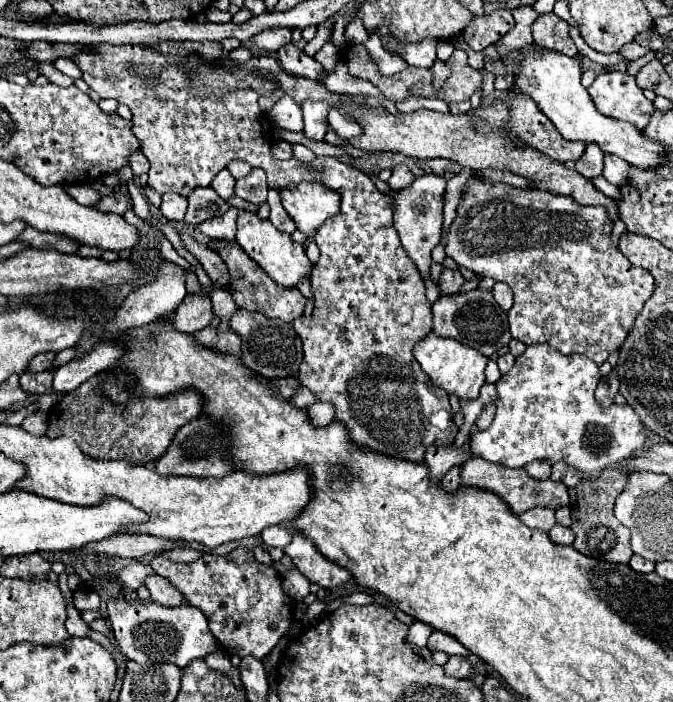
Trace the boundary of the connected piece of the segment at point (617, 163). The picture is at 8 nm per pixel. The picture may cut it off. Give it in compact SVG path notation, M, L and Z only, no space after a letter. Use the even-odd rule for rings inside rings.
M604 155L604 171L602 175L612 183L612 185L624 185L626 175L628 175L628 163L616 155Z

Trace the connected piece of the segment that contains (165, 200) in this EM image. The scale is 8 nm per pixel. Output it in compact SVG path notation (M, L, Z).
M170 191L168 195L162 195L162 205L160 205L160 211L166 219L172 219L172 221L182 221L184 219L184 213L186 213L186 197L182 195L176 195L174 191Z

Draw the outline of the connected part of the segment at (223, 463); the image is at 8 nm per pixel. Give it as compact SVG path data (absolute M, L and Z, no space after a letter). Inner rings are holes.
M206 413L192 419L174 435L168 451L156 463L160 475L188 475L188 477L224 477L236 471L236 463L230 457L230 427L222 421L212 421Z

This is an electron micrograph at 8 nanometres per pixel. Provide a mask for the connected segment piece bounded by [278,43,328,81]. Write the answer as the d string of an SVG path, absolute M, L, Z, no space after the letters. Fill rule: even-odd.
M292 43L278 49L278 59L280 59L282 67L290 75L296 75L296 77L306 77L312 81L324 81L328 75L324 71L324 67L314 57L308 57L304 51L296 49Z

